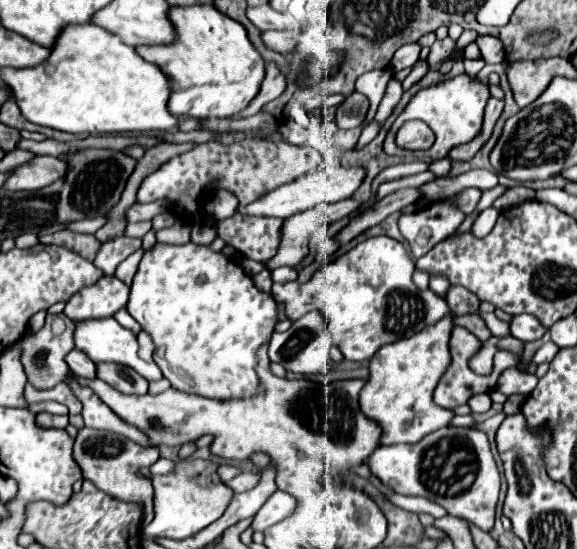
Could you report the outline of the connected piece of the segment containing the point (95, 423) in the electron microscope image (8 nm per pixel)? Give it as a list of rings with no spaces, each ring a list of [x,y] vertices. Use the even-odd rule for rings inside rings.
[[[66,379],[66,383],[70,385],[70,389],[74,391],[74,395],[82,401],[84,409],[82,409],[82,417],[86,427],[94,427],[94,429],[104,429],[104,431],[112,431],[118,435],[124,435],[132,441],[136,441],[142,447],[148,447],[148,437],[144,437],[144,433],[140,433],[140,429],[128,425],[126,421],[120,421],[120,417],[116,417],[116,413],[112,413],[112,409],[108,405],[104,405],[90,389],[78,385],[72,379]]]

